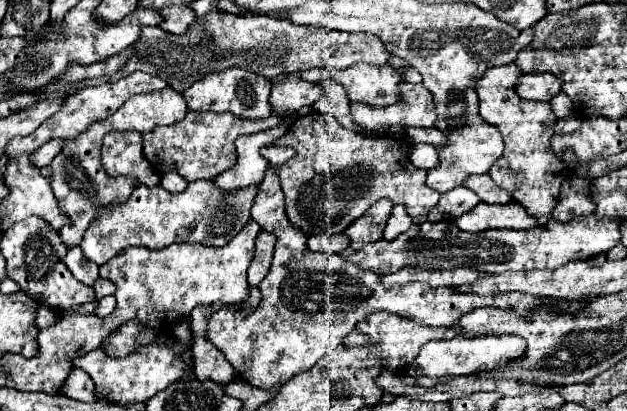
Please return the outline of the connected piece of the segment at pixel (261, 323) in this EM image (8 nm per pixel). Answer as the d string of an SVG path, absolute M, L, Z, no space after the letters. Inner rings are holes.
M268 145L262 149L262 157L266 157L270 161L270 167L266 171L264 181L258 187L258 195L254 199L252 205L252 219L260 225L266 227L270 233L276 235L276 247L274 247L274 259L270 265L268 275L262 279L260 283L260 291L262 291L262 301L258 305L258 309L254 313L240 313L234 309L218 309L214 313L214 317L210 319L208 331L210 331L210 341L214 341L214 345L218 349L222 349L222 353L226 355L226 359L232 363L234 371L240 373L248 379L248 383L260 387L260 389L270 389L278 383L284 383L288 379L292 379L294 375L310 369L318 359L322 359L324 355L334 351L334 345L338 345L342 341L342 337L346 333L350 333L350 321L358 317L366 317L374 311L390 311L390 313L398 313L398 315L406 315L412 317L416 321L420 321L422 325L444 325L444 327L458 327L458 317L462 317L462 313L468 313L470 309L478 307L478 305L494 305L494 307L512 307L518 311L520 317L528 315L528 311L540 303L544 305L560 305L560 307L568 307L570 311L576 311L580 305L584 305L584 301L554 301L554 299L546 299L546 297L526 297L522 293L502 293L496 297L480 297L476 293L458 293L454 287L430 287L426 283L410 283L410 285L402 285L402 287L392 287L392 289L384 289L380 283L380 275L360 269L358 265L352 265L348 261L344 261L338 255L324 255L324 253L314 253L306 247L306 235L292 227L286 213L284 213L284 193L280 189L280 181L274 173L272 167L286 163L290 157L294 155L292 147L276 147L276 145ZM250 359L250 363L244 367L244 361Z

